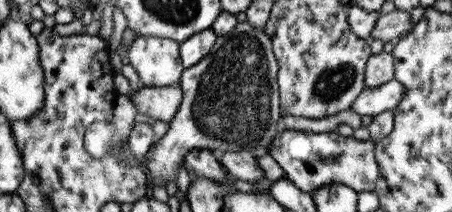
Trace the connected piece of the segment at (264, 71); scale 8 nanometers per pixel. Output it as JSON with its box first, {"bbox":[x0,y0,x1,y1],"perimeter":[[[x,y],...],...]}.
{"bbox":[142,21,281,185],"perimeter":[[[243,21],[236,23],[231,32],[217,35],[207,55],[181,72],[180,106],[169,120],[166,133],[155,144],[150,161],[142,162],[148,185],[168,185],[190,149],[210,149],[220,154],[249,150],[257,157],[268,152],[272,138],[281,128],[277,68],[269,36],[262,28],[252,28]]]}

